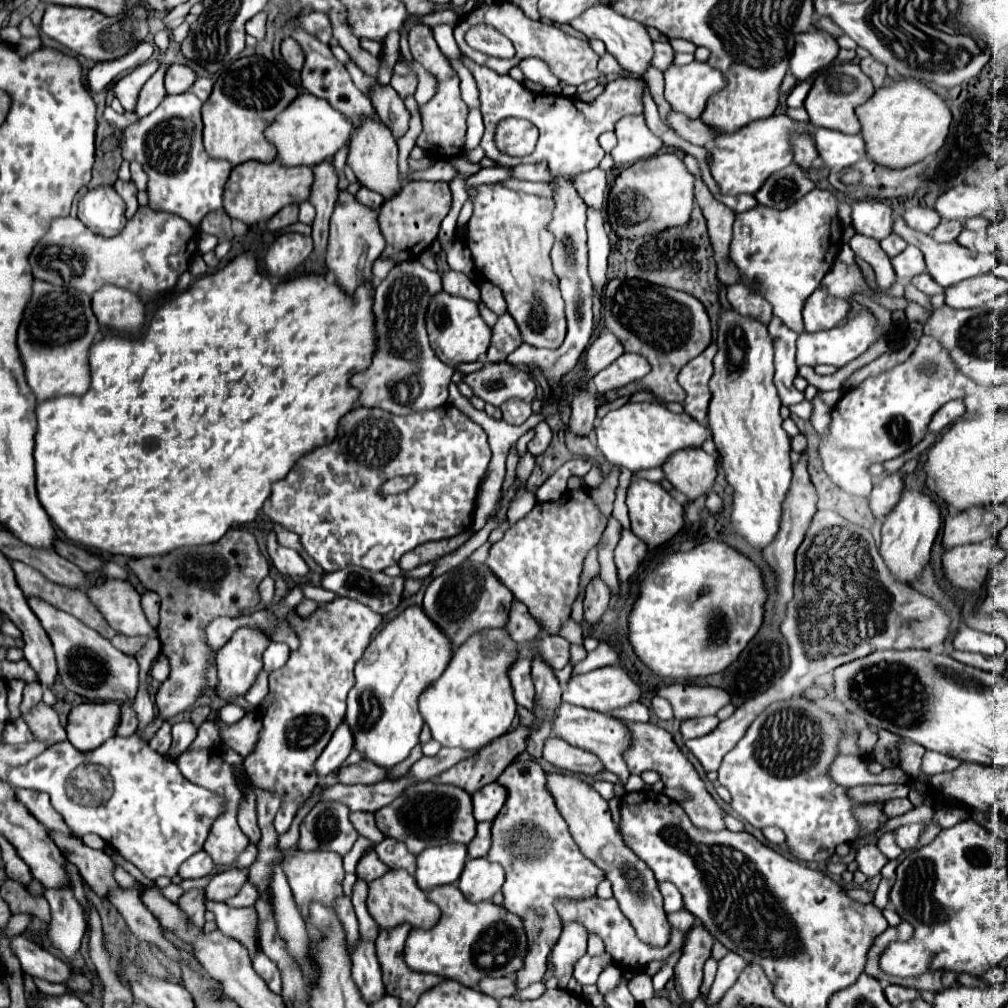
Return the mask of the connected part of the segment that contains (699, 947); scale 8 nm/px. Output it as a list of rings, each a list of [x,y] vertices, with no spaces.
[[[696,923],[686,933],[682,957],[674,969],[676,991],[680,993],[684,1003],[692,1003],[700,993],[702,967],[704,967],[706,959],[712,955],[712,945],[714,945],[714,937],[700,923]]]

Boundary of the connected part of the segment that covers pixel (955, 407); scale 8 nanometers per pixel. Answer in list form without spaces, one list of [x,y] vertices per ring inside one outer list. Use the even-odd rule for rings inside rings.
[[[962,399],[948,401],[946,405],[942,405],[942,407],[936,411],[936,415],[934,415],[934,419],[932,419],[928,431],[942,433],[948,425],[952,425],[954,421],[958,421],[964,413],[966,413],[966,407],[964,407],[964,401],[962,401]]]

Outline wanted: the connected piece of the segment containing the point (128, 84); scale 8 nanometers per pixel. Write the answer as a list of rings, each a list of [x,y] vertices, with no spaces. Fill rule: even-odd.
[[[158,59],[148,61],[148,63],[140,65],[140,67],[136,67],[132,73],[124,75],[124,77],[116,83],[114,95],[120,99],[120,103],[122,103],[122,107],[124,107],[126,111],[132,111],[132,109],[136,107],[140,89],[142,89],[144,83],[158,71],[158,67],[160,67]]]

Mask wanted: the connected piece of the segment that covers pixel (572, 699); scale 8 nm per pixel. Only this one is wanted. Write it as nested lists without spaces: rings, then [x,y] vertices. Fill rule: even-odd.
[[[602,667],[590,673],[574,675],[562,693],[562,701],[610,713],[616,707],[638,701],[642,689],[622,667]]]

